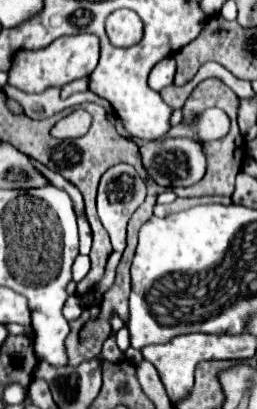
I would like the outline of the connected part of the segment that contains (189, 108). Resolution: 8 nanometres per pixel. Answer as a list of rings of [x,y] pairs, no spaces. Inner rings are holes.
[[[204,80],[192,92],[192,96],[186,100],[186,104],[184,104],[184,118],[192,116],[192,114],[196,114],[196,112],[200,112],[204,108],[210,108],[210,106],[218,106],[228,116],[236,118],[238,116],[238,108],[240,108],[240,100],[220,80]]]

